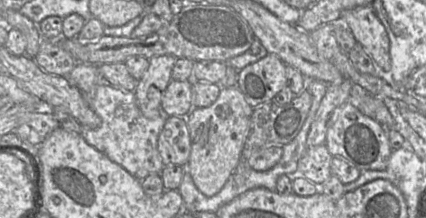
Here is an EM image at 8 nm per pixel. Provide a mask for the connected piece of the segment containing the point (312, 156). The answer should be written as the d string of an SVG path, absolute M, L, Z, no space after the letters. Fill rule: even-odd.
M325 144L307 148L298 162L297 175L302 175L315 185L322 185L332 175L332 158Z

